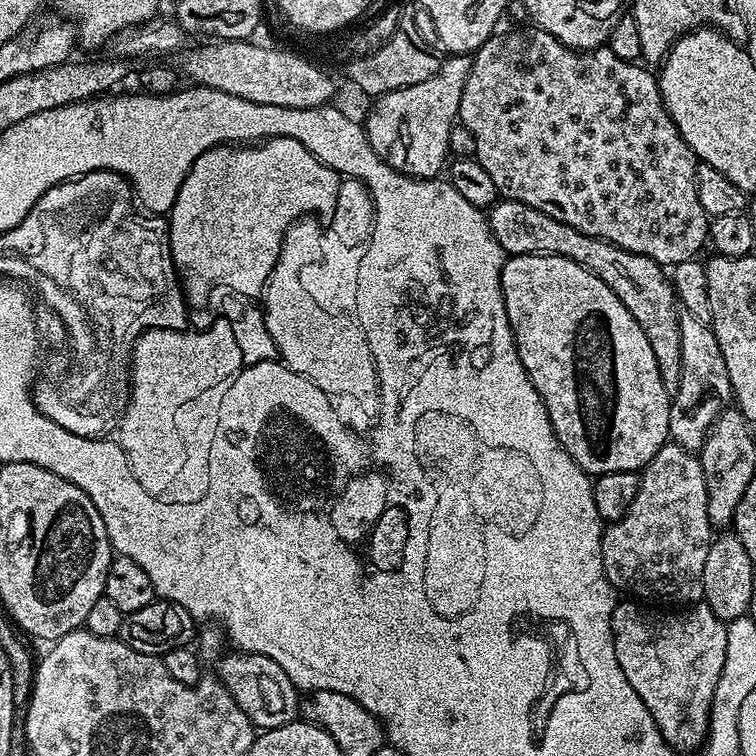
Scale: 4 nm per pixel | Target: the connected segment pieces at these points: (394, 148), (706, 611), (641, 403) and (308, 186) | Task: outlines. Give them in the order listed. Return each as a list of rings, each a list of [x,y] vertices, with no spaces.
[[[448,54],[440,61],[438,70],[426,78],[426,82],[418,82],[409,88],[399,88],[387,92],[385,96],[375,97],[372,109],[368,112],[368,120],[363,121],[364,130],[368,133],[370,146],[394,170],[412,176],[416,180],[430,180],[439,177],[445,171],[449,159],[448,139],[450,130],[458,123],[462,90],[466,86],[466,78],[470,74],[472,56],[468,54]]]
[[[632,598],[617,603],[612,615],[614,654],[618,654],[626,682],[646,702],[646,710],[667,744],[680,754],[696,747],[697,751],[708,738],[714,686],[718,686],[722,662],[726,662],[728,625],[703,602],[683,610],[647,612],[644,608]]]
[[[508,256],[502,266],[502,298],[506,302],[506,318],[510,322],[510,330],[514,334],[514,342],[518,350],[518,358],[522,358],[522,366],[526,366],[526,374],[530,382],[534,382],[534,390],[542,398],[546,406],[546,414],[554,426],[554,434],[558,442],[578,462],[578,466],[589,474],[601,472],[635,472],[639,473],[658,454],[662,445],[669,443],[668,427],[670,426],[670,406],[672,401],[666,386],[662,386],[662,374],[658,374],[658,362],[654,358],[654,350],[650,350],[650,342],[646,342],[646,334],[642,334],[642,326],[634,322],[634,314],[622,306],[618,294],[602,282],[590,270],[578,266],[578,262],[570,262],[570,258],[561,256]]]
[[[274,136],[247,146],[222,144],[203,152],[194,166],[190,166],[167,217],[170,254],[185,300],[192,306],[202,302],[212,292],[215,280],[220,280],[220,284],[232,284],[232,288],[240,288],[240,292],[263,293],[280,257],[286,230],[297,220],[313,214],[330,217],[341,181],[341,173],[314,158],[302,142],[285,136]]]

